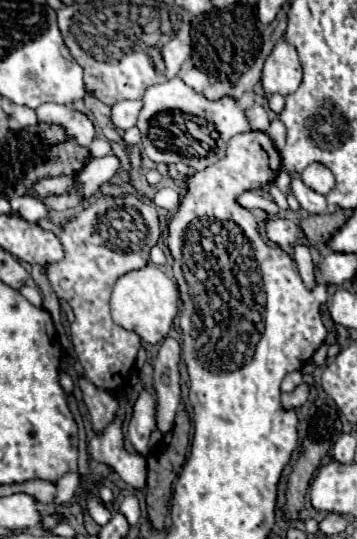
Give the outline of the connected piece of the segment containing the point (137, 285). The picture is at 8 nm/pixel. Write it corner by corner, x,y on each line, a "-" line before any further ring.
148,262
144,268
132,270
118,278
112,290
110,306
116,324
136,332
148,344
158,344
168,336
174,316
178,312
178,288
156,264

